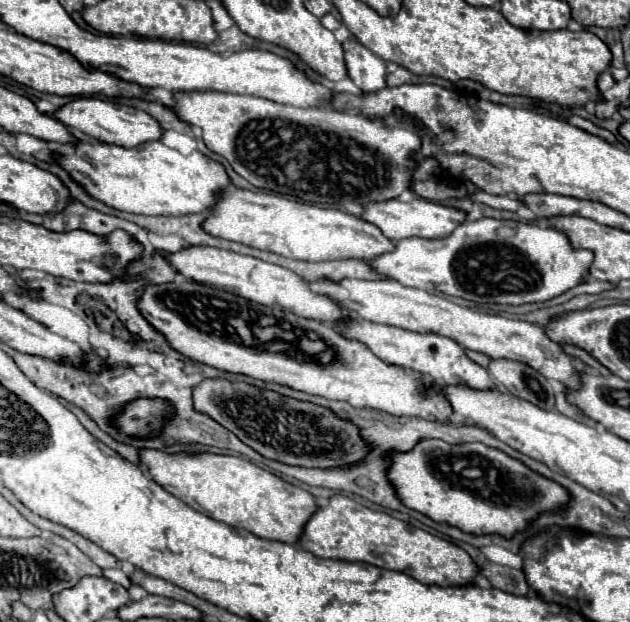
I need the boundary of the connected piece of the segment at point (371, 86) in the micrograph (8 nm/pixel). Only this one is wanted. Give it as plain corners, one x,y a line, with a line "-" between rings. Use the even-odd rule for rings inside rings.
344,41
344,59
348,77
364,91
376,93
386,87
386,61
368,51
358,41

